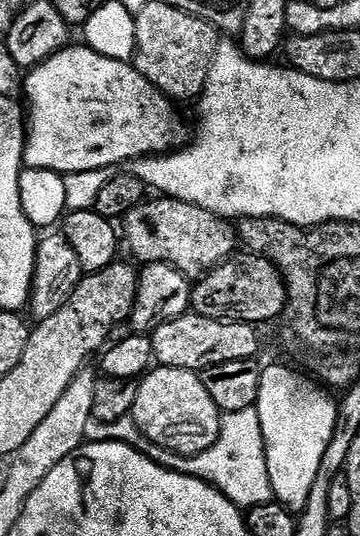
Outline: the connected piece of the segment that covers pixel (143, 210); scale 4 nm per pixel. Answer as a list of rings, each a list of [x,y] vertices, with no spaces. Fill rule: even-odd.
[[[170,198],[148,199],[121,220],[121,236],[140,265],[171,264],[188,278],[199,278],[237,252],[237,228],[230,219]]]

